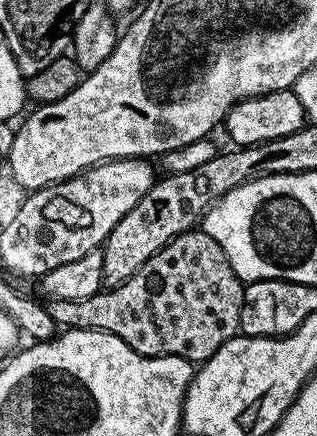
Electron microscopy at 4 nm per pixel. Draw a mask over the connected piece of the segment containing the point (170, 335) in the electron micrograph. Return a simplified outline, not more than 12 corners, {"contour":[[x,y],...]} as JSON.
{"contour":[[194,228],[123,284],[52,300],[65,330],[206,362],[245,286]]}

